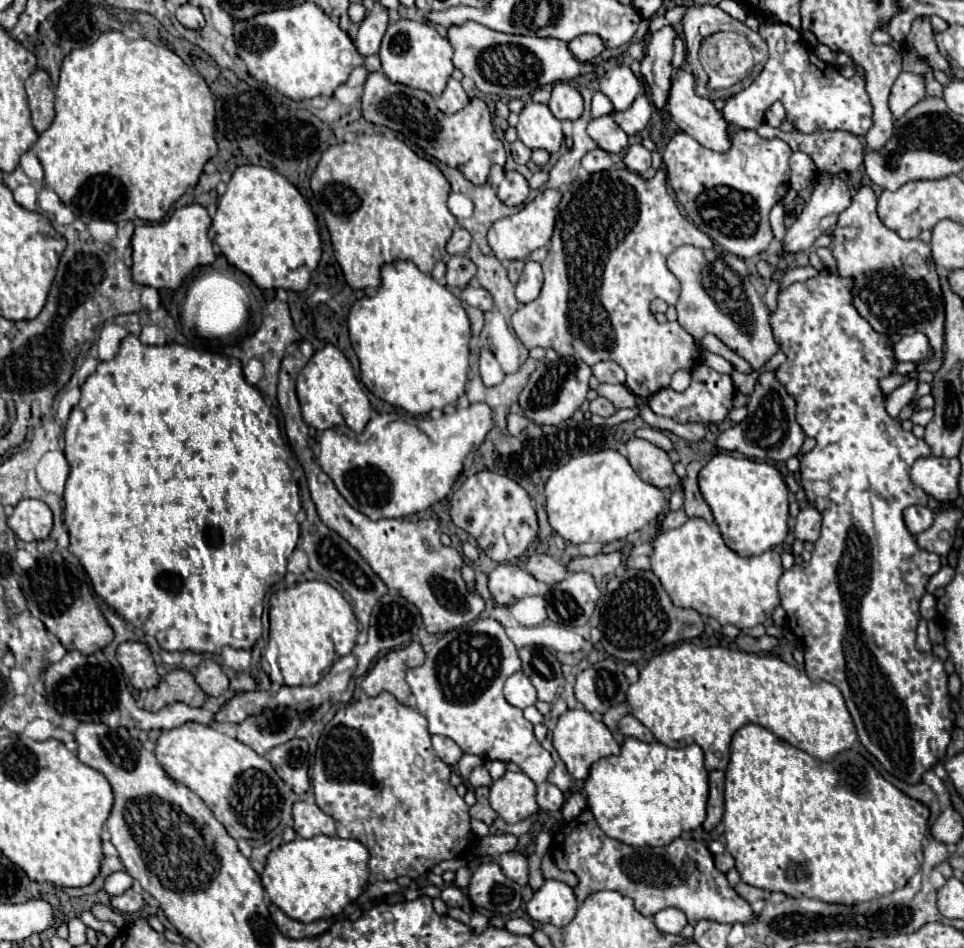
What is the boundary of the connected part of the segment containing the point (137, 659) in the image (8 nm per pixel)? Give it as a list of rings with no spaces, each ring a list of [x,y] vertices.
[[[124,642],[116,650],[116,658],[124,670],[124,678],[130,680],[136,690],[150,690],[158,684],[156,664],[146,644]]]

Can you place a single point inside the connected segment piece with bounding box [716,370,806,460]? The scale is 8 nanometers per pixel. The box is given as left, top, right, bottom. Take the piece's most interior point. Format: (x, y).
(770, 432)

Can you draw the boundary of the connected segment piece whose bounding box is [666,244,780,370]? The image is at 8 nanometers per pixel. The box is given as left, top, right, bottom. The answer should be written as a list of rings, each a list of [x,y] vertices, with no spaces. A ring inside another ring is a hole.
[[[686,244],[666,258],[666,266],[682,286],[676,310],[678,324],[688,334],[698,340],[708,332],[718,336],[728,348],[744,358],[752,370],[760,370],[780,350],[780,344],[772,334],[770,312],[750,284],[742,258]]]

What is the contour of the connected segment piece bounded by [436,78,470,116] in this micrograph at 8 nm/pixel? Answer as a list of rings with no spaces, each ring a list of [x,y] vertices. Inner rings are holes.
[[[454,78],[448,80],[446,90],[442,92],[442,96],[436,98],[436,106],[438,110],[442,110],[444,114],[456,114],[458,110],[462,110],[466,104],[470,102],[470,98],[466,96],[466,92],[462,90],[462,84]]]

